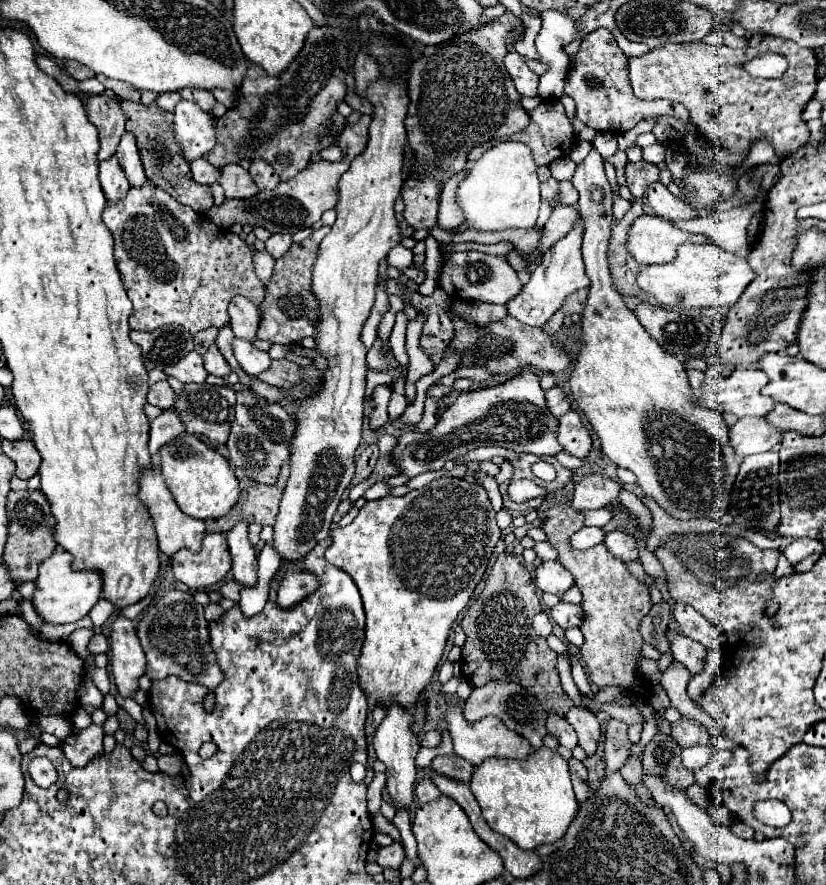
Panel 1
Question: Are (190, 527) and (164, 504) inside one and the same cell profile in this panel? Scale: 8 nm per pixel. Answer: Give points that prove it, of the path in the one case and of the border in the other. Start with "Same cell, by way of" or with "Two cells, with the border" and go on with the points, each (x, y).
Same cell, by way of (173, 524)

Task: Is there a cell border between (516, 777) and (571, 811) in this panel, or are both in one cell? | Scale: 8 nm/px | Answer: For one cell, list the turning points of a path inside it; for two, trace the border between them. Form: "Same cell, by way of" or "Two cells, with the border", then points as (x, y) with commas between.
Same cell, by way of (528, 778), (543, 784)

